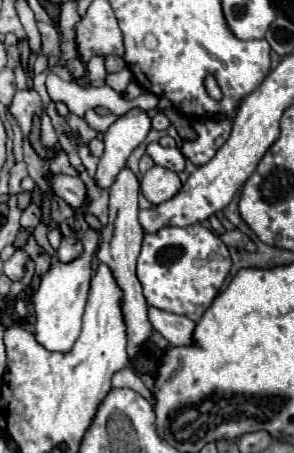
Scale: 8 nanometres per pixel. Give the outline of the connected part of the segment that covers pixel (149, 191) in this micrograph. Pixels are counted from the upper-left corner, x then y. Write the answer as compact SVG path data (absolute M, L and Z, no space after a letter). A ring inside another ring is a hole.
M153 165L141 179L141 191L145 195L147 201L151 201L153 205L165 203L171 197L175 197L181 189L181 179L175 171Z

